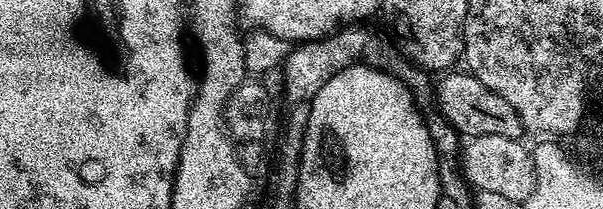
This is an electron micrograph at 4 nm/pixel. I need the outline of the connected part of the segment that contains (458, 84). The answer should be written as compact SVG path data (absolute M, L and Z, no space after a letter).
M448 71L440 75L433 88L433 104L439 107L438 115L447 120L460 137L470 138L484 136L485 134L499 134L505 138L519 138L524 135L523 123L509 102L501 98L501 94L493 94L489 86L485 86L470 71Z

